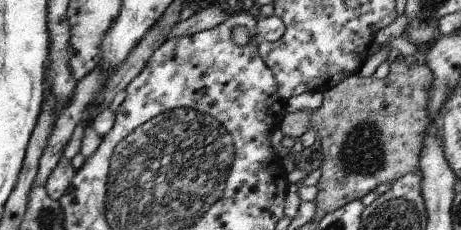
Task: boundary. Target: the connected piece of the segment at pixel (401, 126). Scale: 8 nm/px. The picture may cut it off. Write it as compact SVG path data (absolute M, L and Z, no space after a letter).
M393 61L387 77L348 76L323 93L319 108L303 109L283 117L280 128L284 135L300 137L311 127L317 132L317 140L323 142L321 170L313 180L317 183L319 204L325 204L327 210L345 206L380 184L394 183L417 170L423 140L431 124L427 110L431 84L433 72L424 62L409 65Z

